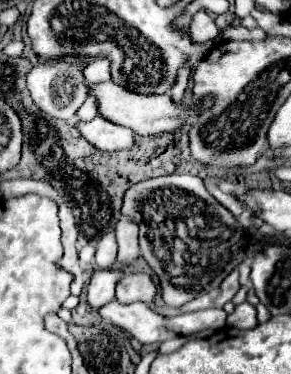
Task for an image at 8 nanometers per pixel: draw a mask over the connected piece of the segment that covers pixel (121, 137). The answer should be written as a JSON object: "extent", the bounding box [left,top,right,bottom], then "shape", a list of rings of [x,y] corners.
{"extent":[78,115,134,151],"shape":[[[100,115],[88,123],[78,123],[78,129],[94,147],[102,151],[124,151],[134,147],[134,133],[128,127],[114,125]]]}

